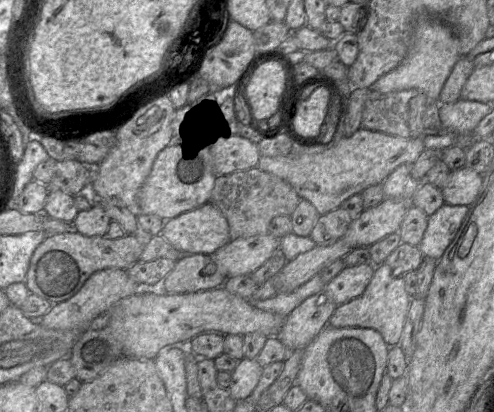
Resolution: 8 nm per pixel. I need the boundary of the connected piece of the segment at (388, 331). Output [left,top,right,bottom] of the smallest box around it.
[328,263,411,347]

